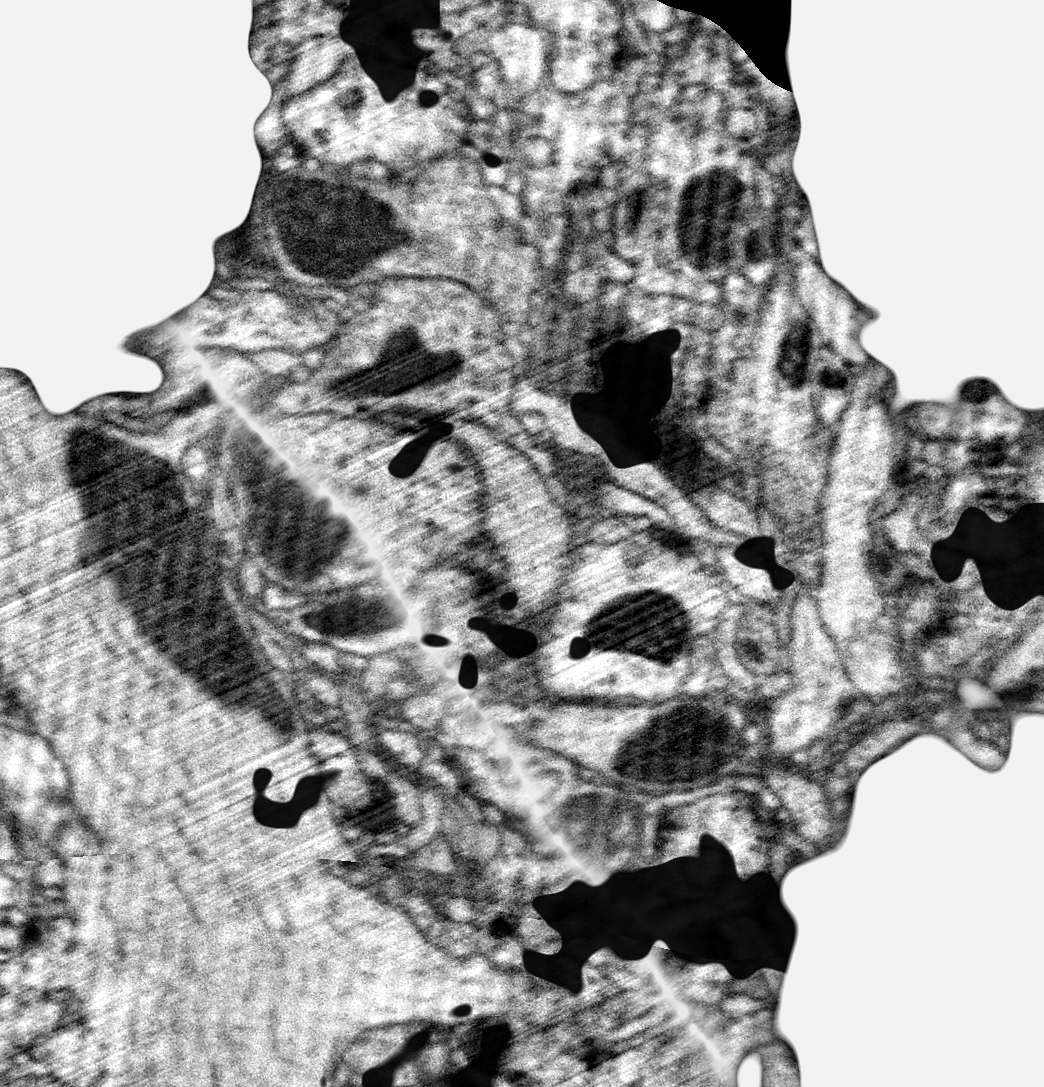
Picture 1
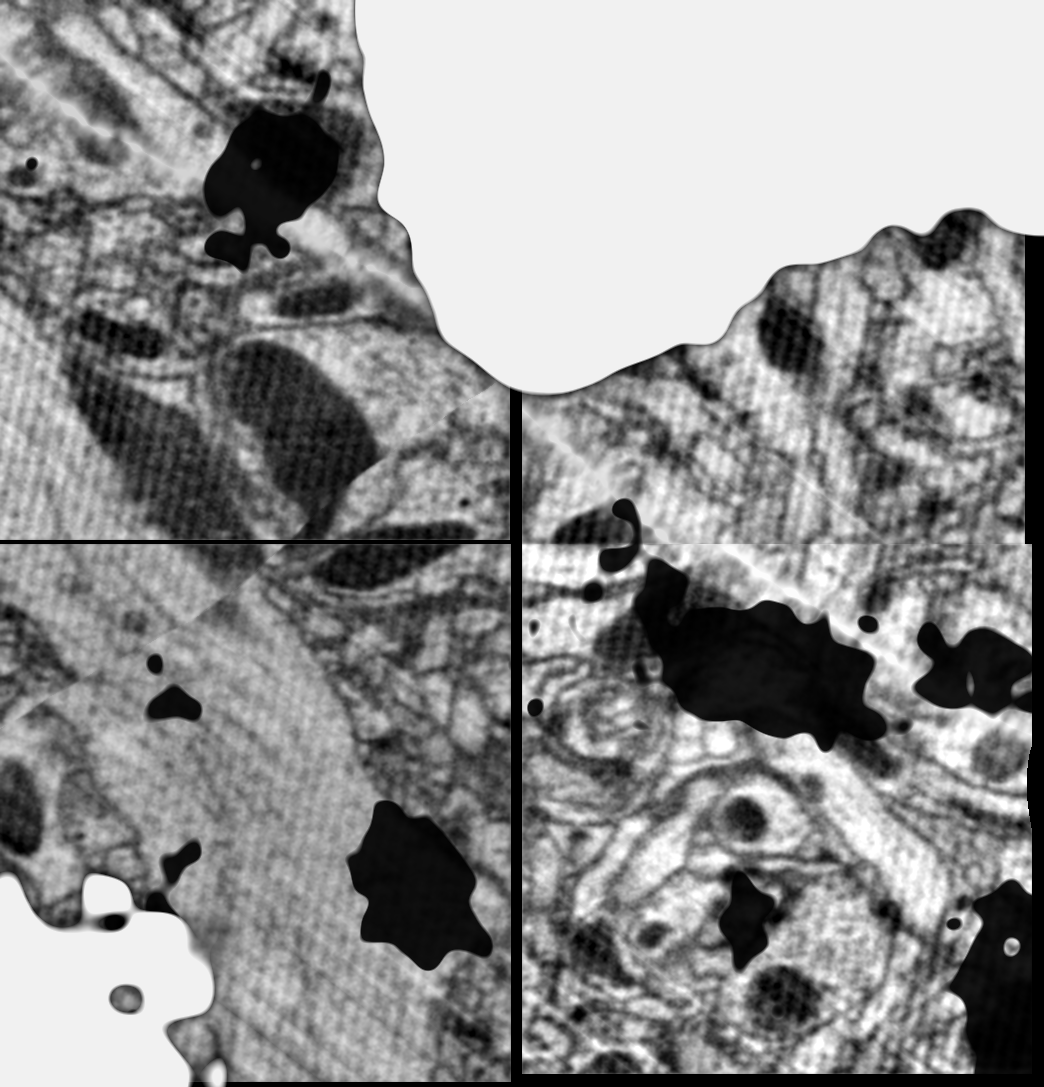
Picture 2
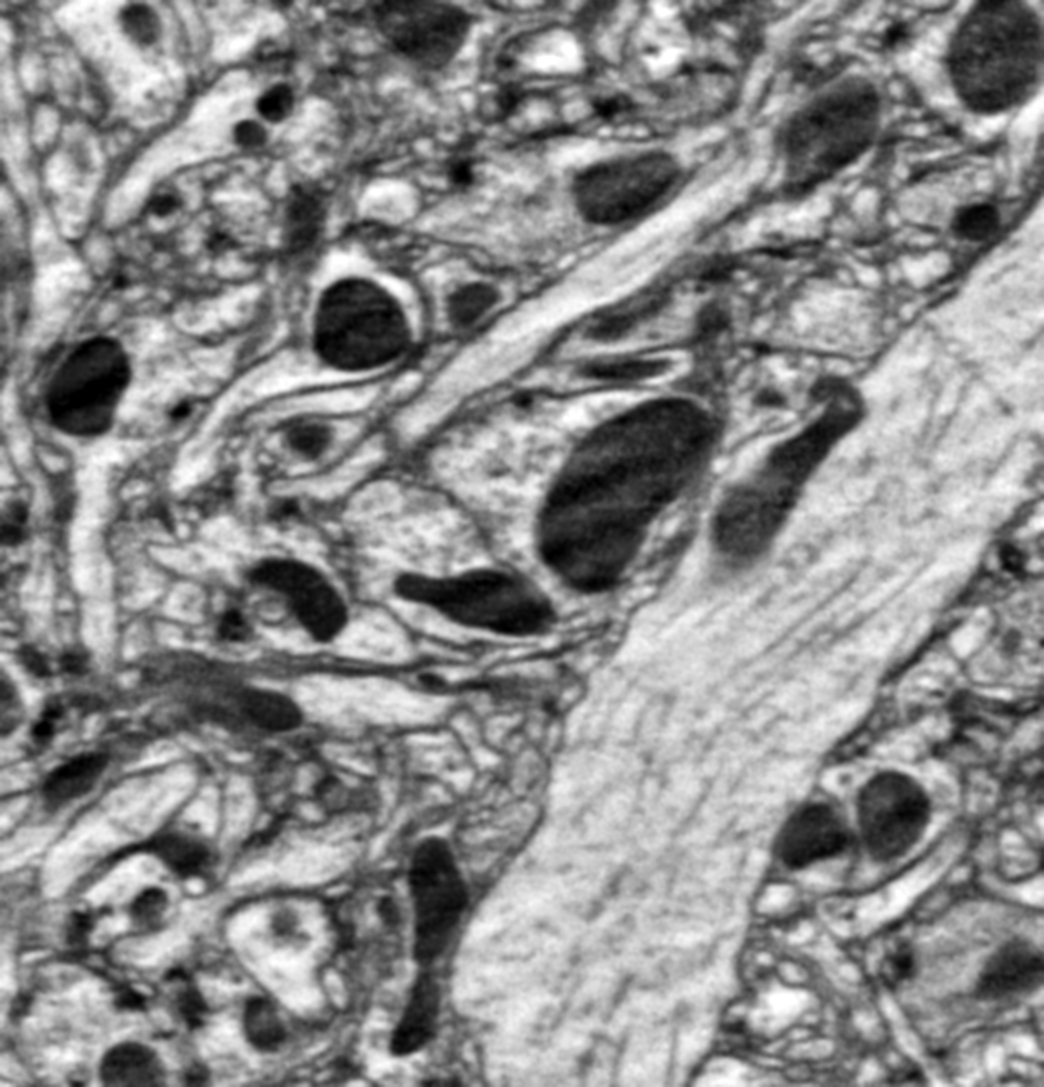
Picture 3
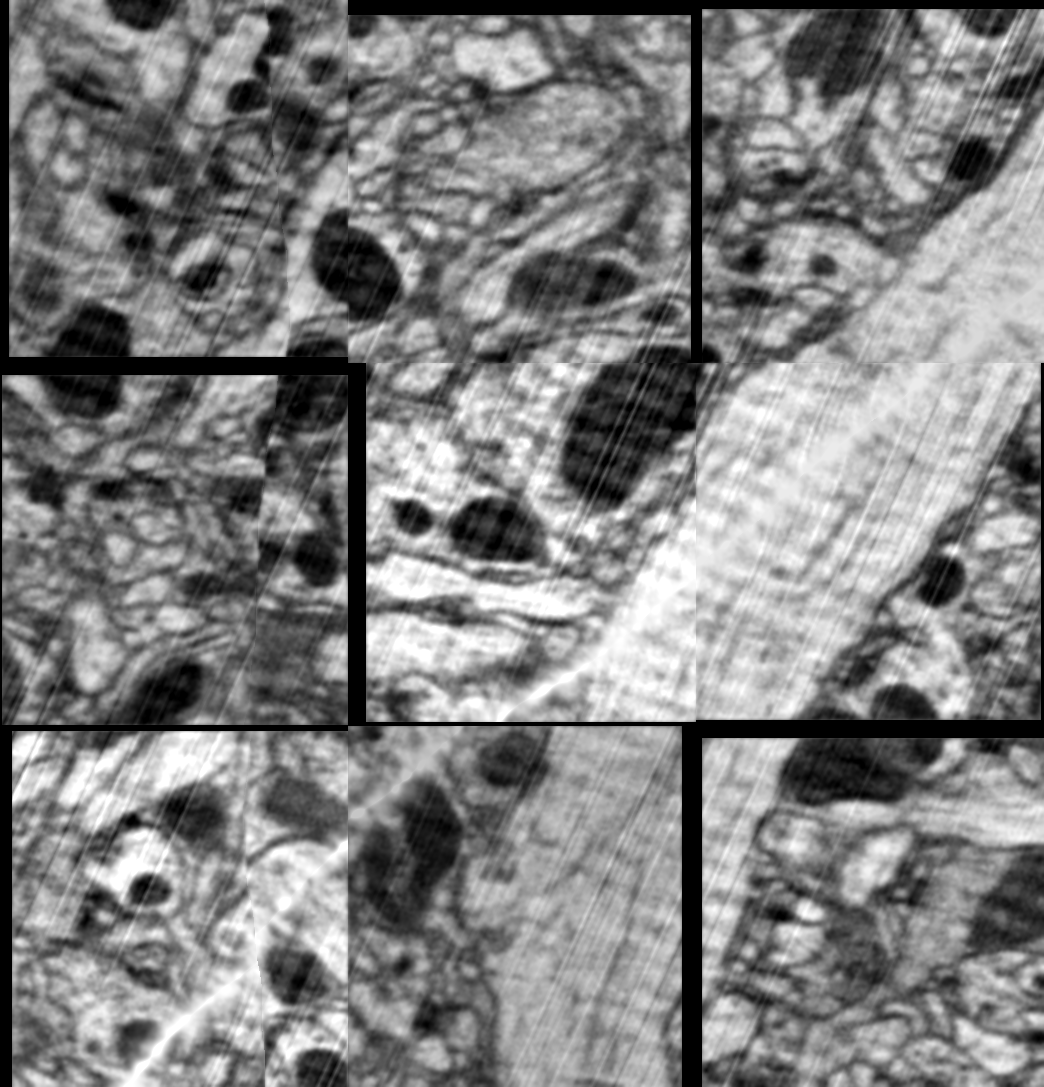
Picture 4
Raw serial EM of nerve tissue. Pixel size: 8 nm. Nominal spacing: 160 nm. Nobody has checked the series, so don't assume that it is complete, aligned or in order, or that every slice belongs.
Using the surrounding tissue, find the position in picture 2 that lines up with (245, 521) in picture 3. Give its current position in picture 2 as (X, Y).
(646, 496)

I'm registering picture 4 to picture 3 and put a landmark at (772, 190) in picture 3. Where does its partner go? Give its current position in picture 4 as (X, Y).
(767, 132)

